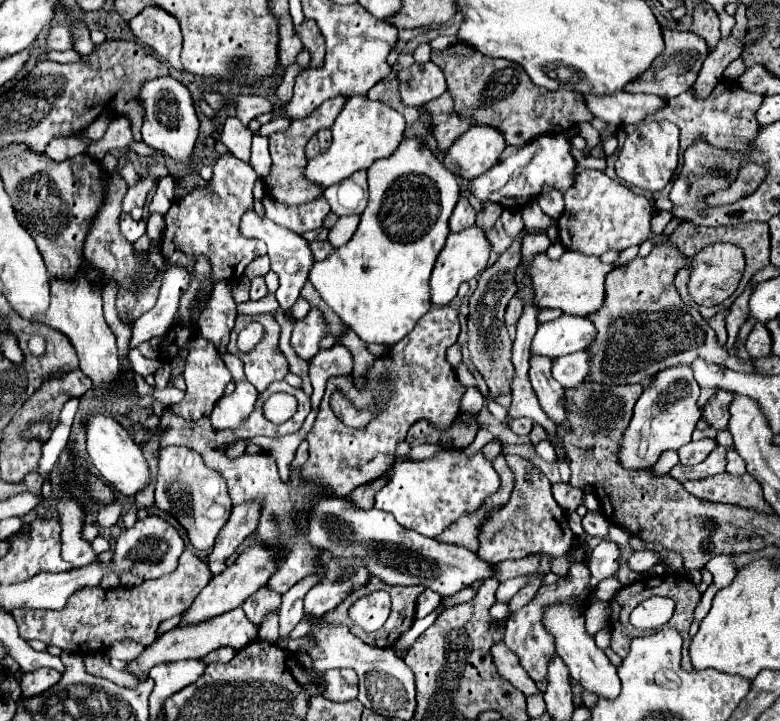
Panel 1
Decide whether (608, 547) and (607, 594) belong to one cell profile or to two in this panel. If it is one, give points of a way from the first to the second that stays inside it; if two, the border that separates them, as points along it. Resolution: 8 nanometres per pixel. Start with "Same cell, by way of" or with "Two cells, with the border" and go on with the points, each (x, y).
Two cells, with the border (593, 586), (597, 585), (600, 581), (602, 581), (605, 578), (616, 576)

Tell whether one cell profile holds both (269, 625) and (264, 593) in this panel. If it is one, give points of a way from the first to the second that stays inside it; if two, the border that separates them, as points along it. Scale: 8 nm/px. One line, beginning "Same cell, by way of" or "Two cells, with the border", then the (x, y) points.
Two cells, with the border (259, 627), (260, 621), (263, 621), (264, 613), (270, 612), (272, 609), (278, 609)

